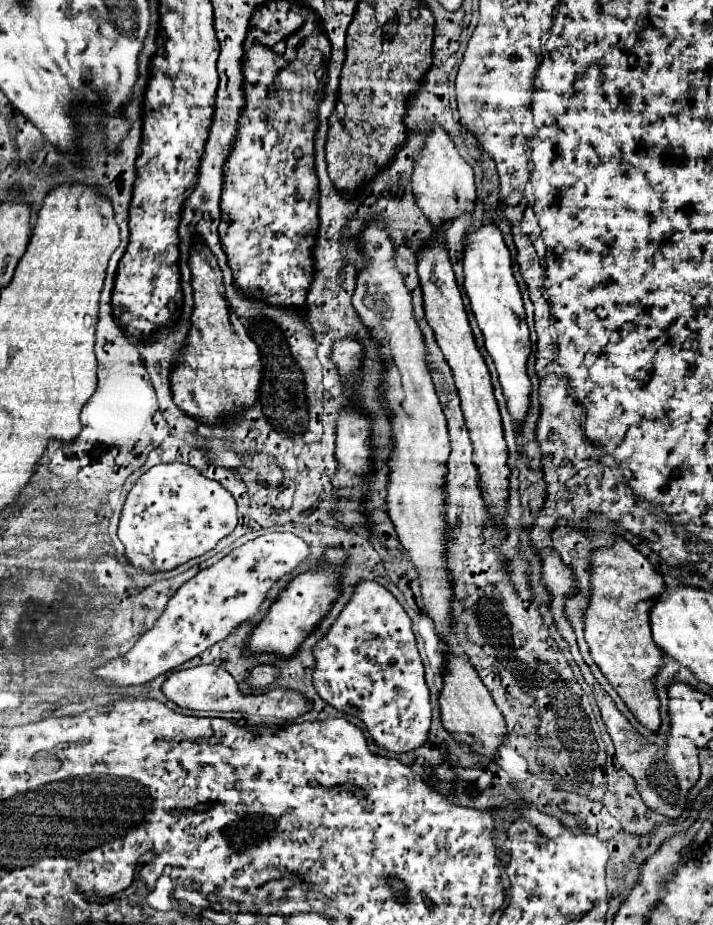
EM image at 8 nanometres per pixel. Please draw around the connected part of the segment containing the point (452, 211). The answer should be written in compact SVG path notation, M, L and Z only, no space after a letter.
M441 128L427 134L427 144L425 144L423 152L415 158L413 194L417 198L419 208L423 210L425 218L429 220L429 224L433 228L439 228L439 226L443 228L445 224L451 224L455 218L473 210L473 204L471 204L471 202L475 202L473 170L459 156L453 140Z

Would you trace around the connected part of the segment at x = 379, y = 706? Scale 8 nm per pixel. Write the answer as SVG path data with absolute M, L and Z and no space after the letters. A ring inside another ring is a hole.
M371 580L361 582L329 634L315 646L315 660L317 664L313 670L313 684L319 696L333 708L363 720L379 748L403 754L427 742L431 726L431 704L429 688L423 678L423 664L411 630L411 618L387 588Z

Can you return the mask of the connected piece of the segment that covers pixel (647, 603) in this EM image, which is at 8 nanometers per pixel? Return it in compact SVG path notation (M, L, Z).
M619 538L613 548L595 550L591 560L593 566L589 572L593 592L591 604L585 612L585 640L591 656L633 716L645 728L657 732L661 716L655 676L663 668L663 652L651 638L649 612L655 606L655 598L659 598L667 586L649 560L623 538Z

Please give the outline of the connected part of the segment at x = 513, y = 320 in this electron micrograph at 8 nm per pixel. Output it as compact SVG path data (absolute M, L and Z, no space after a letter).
M483 224L477 232L467 234L463 270L465 270L465 290L471 300L471 310L485 336L485 348L497 366L503 396L507 400L507 410L515 424L523 424L529 414L529 396L531 396L531 382L527 376L531 340L525 322L527 314L523 308L521 292L511 270L511 256L497 226Z

